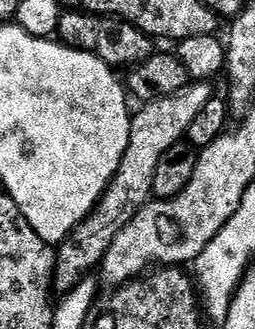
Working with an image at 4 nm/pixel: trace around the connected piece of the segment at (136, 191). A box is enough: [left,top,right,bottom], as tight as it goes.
[53,81,211,295]

